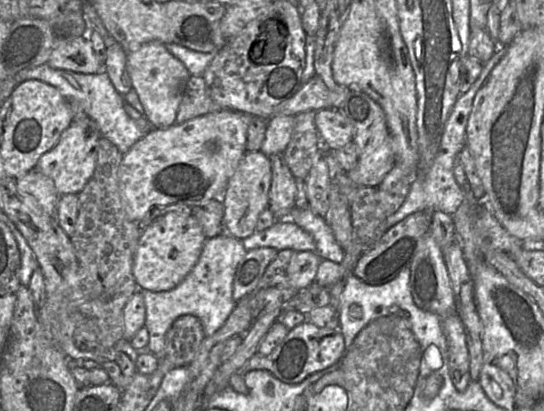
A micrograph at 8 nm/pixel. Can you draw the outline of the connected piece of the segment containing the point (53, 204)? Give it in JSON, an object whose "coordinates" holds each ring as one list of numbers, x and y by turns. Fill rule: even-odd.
{"coordinates":[[32,169,21,177,16,178,16,180,17,188,20,191,34,196,47,214,56,216,60,194,57,192,50,177,36,169]]}

